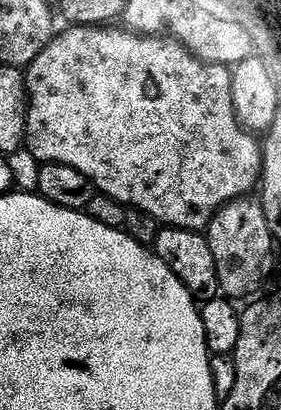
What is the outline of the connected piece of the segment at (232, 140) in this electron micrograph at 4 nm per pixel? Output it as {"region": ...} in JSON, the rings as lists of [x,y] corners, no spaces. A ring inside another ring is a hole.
{"region":[[[77,26],[65,29],[65,34],[57,33],[48,47],[26,67],[28,99],[28,112],[24,124],[26,150],[37,158],[37,163],[57,162],[70,168],[78,168],[78,172],[82,172],[82,176],[91,180],[103,197],[112,198],[115,203],[120,203],[125,208],[140,210],[165,227],[176,226],[177,231],[203,231],[225,206],[251,195],[252,189],[255,186],[257,189],[262,182],[264,151],[261,143],[241,126],[236,116],[232,95],[233,71],[227,65],[204,62],[173,37],[147,37],[142,33],[133,33],[127,28],[112,29],[116,28]]]}

